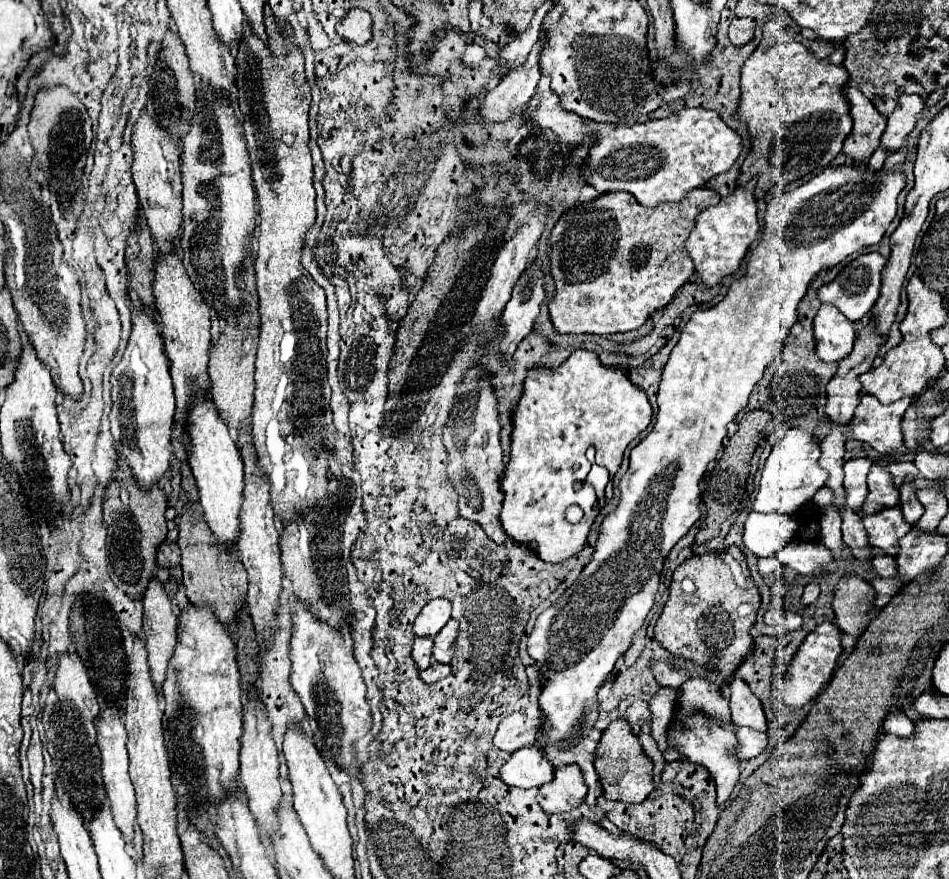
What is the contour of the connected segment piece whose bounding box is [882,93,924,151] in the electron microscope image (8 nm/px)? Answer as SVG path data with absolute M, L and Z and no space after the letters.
M900 95L894 113L888 115L888 127L882 135L882 145L888 151L898 151L904 145L904 139L916 127L918 115L924 109L924 101L918 95Z

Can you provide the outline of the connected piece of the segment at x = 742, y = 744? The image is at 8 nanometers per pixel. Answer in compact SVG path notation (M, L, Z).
M734 727L736 735L738 735L738 757L740 759L752 759L758 753L764 751L764 747L768 745L768 735L748 729L748 727Z

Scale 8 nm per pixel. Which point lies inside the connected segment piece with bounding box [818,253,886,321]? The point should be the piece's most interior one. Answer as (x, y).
(854, 291)

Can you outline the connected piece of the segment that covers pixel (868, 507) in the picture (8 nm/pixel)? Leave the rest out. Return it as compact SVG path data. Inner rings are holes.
M878 461L872 465L870 473L868 473L868 497L864 499L864 505L860 507L860 511L864 515L874 515L884 507L892 507L898 503L898 489L892 485L892 475L888 473L886 465L890 465L890 461Z

